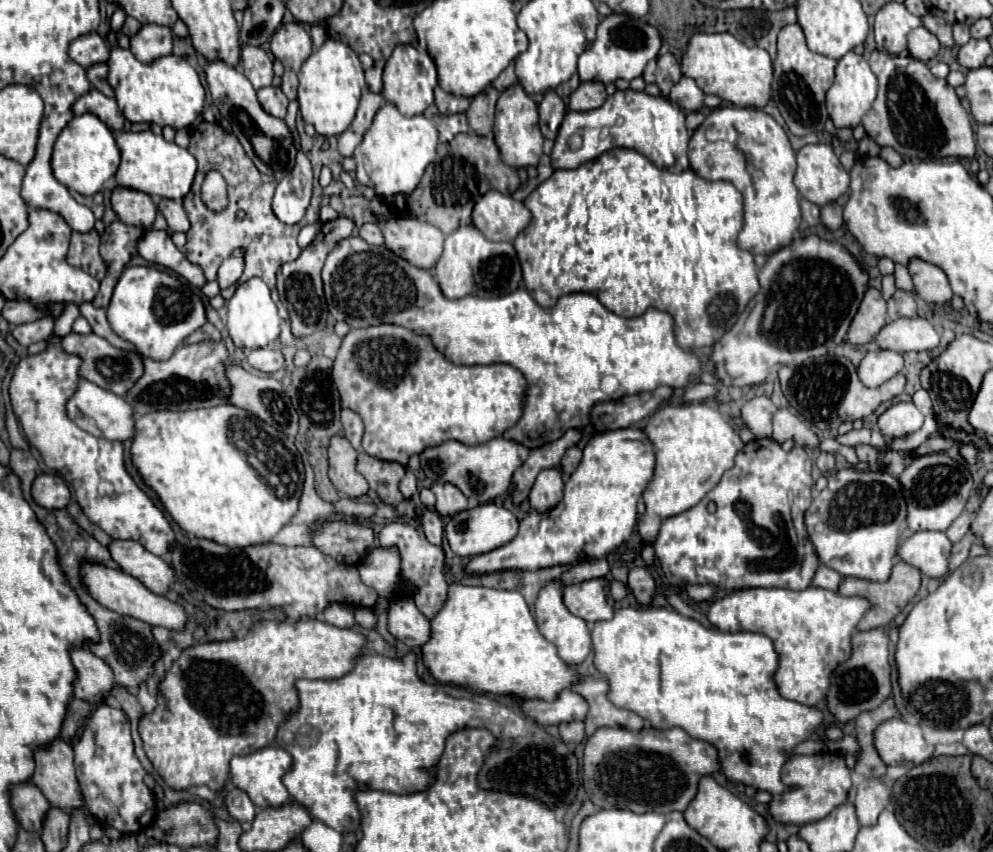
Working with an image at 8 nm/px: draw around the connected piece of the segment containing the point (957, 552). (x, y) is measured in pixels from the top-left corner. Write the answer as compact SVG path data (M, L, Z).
M968 532L958 544L952 546L952 556L950 556L950 564L948 564L948 574L950 574L952 570L956 570L956 568L968 558L968 550L970 550L970 546L972 546L974 542L976 542L974 534Z

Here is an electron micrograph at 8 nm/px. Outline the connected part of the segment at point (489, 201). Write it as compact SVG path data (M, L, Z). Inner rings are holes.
M486 192L474 206L474 226L492 242L512 242L532 220L530 210L510 194Z

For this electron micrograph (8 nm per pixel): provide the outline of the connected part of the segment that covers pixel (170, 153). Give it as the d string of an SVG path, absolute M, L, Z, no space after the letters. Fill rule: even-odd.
M152 130L120 132L116 144L122 152L122 162L116 172L116 182L120 186L170 200L182 200L190 192L198 164L196 158L186 148L180 148L174 142L166 142L162 136L154 134Z

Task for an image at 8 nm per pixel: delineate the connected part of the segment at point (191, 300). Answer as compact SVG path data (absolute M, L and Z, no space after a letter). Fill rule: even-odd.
M128 266L114 288L108 306L108 322L120 338L132 342L144 356L152 360L168 360L176 346L206 322L206 314L200 296L190 286L182 284L176 276L160 272L155 266Z

